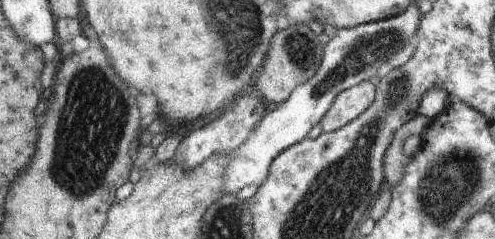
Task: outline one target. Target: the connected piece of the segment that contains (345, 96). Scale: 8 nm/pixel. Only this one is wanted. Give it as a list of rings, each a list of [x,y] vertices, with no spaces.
[[[372,80],[362,81],[342,91],[319,122],[322,133],[334,132],[358,118],[374,102],[375,96],[375,81]]]

